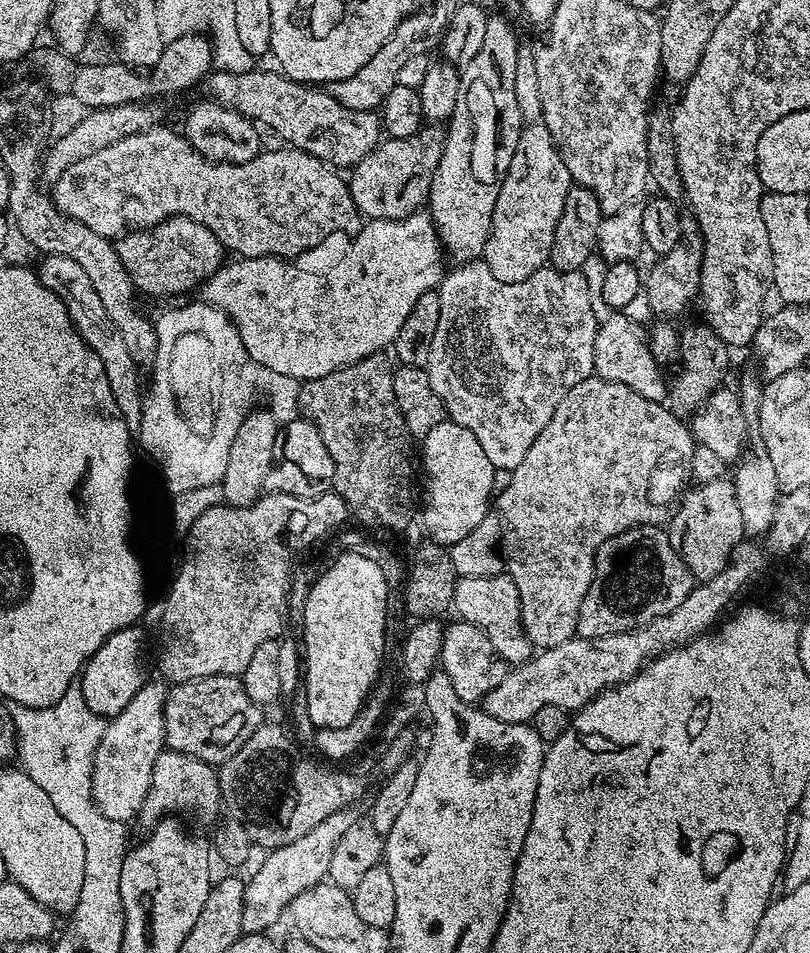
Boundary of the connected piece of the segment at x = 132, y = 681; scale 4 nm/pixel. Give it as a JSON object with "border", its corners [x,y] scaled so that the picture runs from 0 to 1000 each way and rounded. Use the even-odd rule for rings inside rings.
{"border":[[[172,658],[152,659],[143,662],[122,679],[104,699],[99,708],[99,721],[111,745],[130,753],[144,751],[165,728],[179,717],[178,672]]]}

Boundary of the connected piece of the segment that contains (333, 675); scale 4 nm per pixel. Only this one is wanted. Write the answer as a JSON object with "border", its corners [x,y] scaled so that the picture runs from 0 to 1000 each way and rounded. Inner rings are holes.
{"border":[[[421,578],[420,584],[406,594],[405,597],[396,599],[394,604],[386,611],[381,626],[378,627],[377,638],[377,655],[373,662],[373,727],[375,726],[375,743],[378,752],[393,764],[427,763],[432,762],[438,751],[449,742],[449,737],[454,731],[454,727],[460,724],[465,717],[467,710],[470,708],[469,696],[474,693],[474,658],[479,655],[479,622],[481,616],[477,611],[477,605],[472,602],[472,598],[467,596],[465,591],[459,590],[456,586],[449,586],[446,581],[432,578]]]}

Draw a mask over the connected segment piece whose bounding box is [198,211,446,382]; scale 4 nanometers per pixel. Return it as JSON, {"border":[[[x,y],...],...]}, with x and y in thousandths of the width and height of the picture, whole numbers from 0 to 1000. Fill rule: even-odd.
{"border":[[[517,221],[499,231],[467,230],[453,232],[437,249],[426,241],[414,241],[410,246],[405,246],[393,258],[388,258],[388,260],[368,269],[365,274],[343,269],[307,269],[283,272],[273,277],[272,282],[258,294],[247,299],[244,310],[247,310],[246,314],[251,318],[264,320],[285,333],[311,378],[335,388],[337,395],[357,395],[367,401],[374,401],[398,397],[412,388],[423,386],[427,382],[436,382],[453,374],[473,370],[474,364],[478,361],[480,364],[488,358],[491,346],[496,346],[496,338],[501,338],[501,329],[506,329],[506,325],[511,325],[511,317],[516,317],[516,313],[521,308],[535,305],[543,298],[551,285],[548,277],[551,278],[551,271],[547,257],[538,247],[538,238],[533,235],[532,227],[526,222]]]}

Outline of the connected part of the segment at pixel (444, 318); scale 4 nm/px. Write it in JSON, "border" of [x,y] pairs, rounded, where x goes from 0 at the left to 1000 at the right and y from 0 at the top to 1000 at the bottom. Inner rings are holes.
{"border":[[[605,279],[593,281],[593,298],[583,298],[583,302],[541,302],[546,317],[546,331],[541,333],[541,347],[536,350],[536,363],[531,363],[531,376],[526,389],[531,397],[531,405],[536,405],[536,413],[546,418],[552,440],[559,441],[565,447],[575,447],[585,460],[590,460],[600,481],[615,493],[631,493],[649,481],[649,472],[659,468],[659,464],[674,451],[679,439],[684,439],[684,430],[714,405],[714,401],[727,399],[733,392],[733,355],[738,343],[738,333],[733,329],[728,317],[728,304],[723,300],[723,292],[714,285],[689,285],[680,279],[665,281],[654,292],[644,296],[615,296],[610,288],[605,288]]]}

